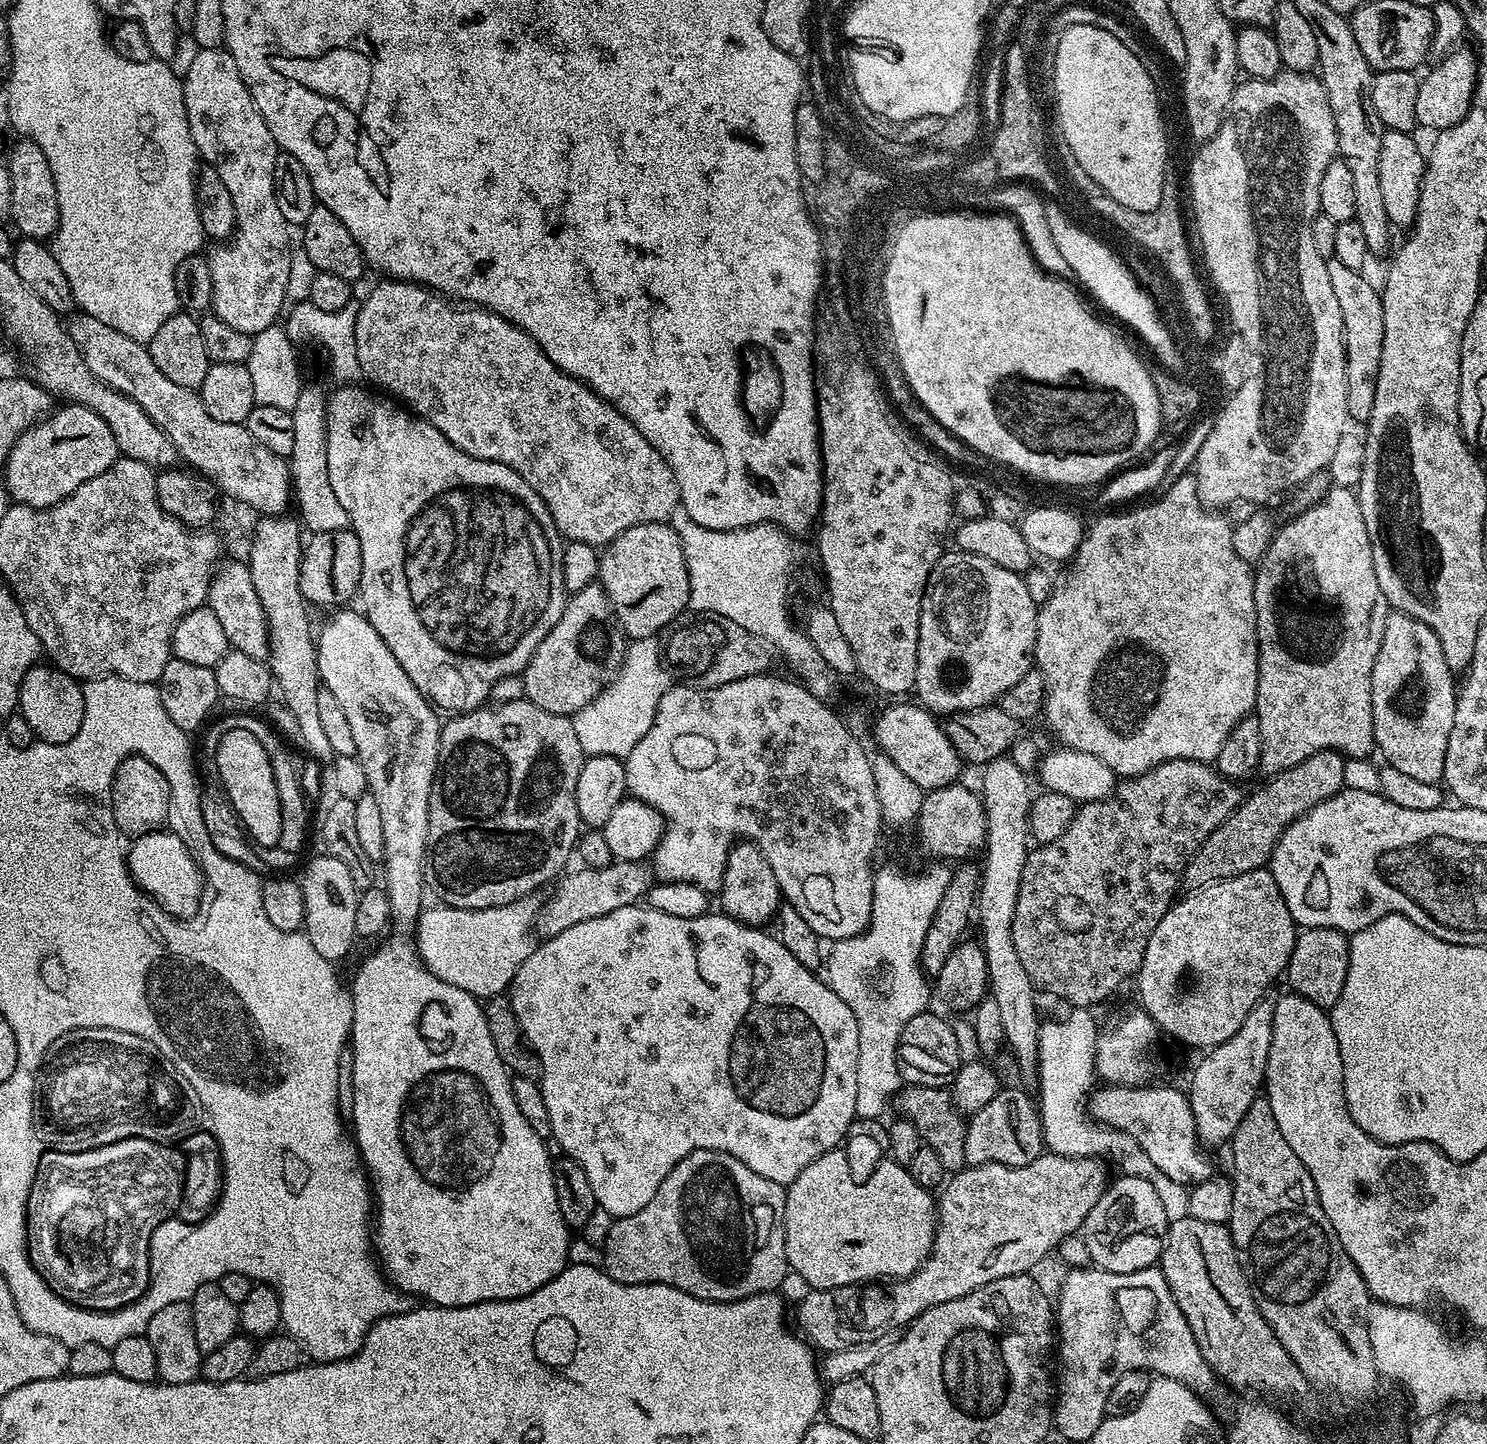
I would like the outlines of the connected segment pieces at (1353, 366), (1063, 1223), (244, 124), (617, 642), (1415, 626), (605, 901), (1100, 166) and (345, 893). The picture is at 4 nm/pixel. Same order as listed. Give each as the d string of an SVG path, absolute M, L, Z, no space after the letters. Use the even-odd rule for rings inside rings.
M1335 258L1328 260L1326 274L1330 274L1330 286L1342 310L1344 327L1344 357L1346 358L1346 410L1353 421L1367 422L1370 410L1374 410L1374 390L1378 386L1378 370L1382 366L1382 310L1383 295L1364 277L1361 270L1350 270Z
M1045 1151L1037 1160L1030 1162L1026 1166L1006 1166L1005 1164L974 1164L965 1166L959 1172L949 1175L946 1183L939 1189L938 1199L935 1201L936 1206L936 1236L932 1240L932 1251L928 1253L927 1260L916 1269L910 1276L893 1279L883 1288L880 1282L865 1282L862 1284L847 1284L841 1288L817 1288L815 1290L805 1291L804 1301L800 1304L796 1316L800 1319L800 1326L804 1330L803 1335L821 1353L827 1354L837 1352L843 1348L849 1348L852 1344L861 1344L867 1340L878 1338L887 1332L894 1332L903 1329L912 1323L916 1317L921 1316L926 1310L930 1310L934 1306L938 1306L942 1302L950 1302L954 1298L962 1298L966 1294L970 1294L974 1290L978 1290L978 1286L986 1286L986 1282L994 1282L994 1278L1006 1278L1007 1276L1023 1276L1033 1271L1032 1267L1043 1258L1047 1252L1055 1253L1060 1247L1060 1243L1067 1236L1075 1236L1081 1231L1086 1222L1086 1218L1090 1214L1090 1210L1094 1210L1094 1206L1098 1202L1098 1198L1102 1198L1105 1188L1110 1183L1110 1175L1104 1169L1105 1161L1094 1156L1063 1156L1057 1152Z
M202 48L198 58L194 58L194 62L190 65L190 70L186 70L186 74L182 77L182 83L184 85L184 101L186 102L186 118L190 122L190 134L194 138L194 146L197 153L201 157L208 156L207 163L215 166L218 170L218 178L222 178L222 183L226 186L236 211L236 225L230 239L227 241L226 246L228 248L222 248L226 246L216 246L213 252L209 251L207 253L210 278L213 282L211 311L218 318L222 318L222 322L234 326L234 330L242 330L242 334L254 337L260 331L275 325L281 319L286 308L290 270L294 267L294 247L292 248L292 236L288 233L291 232L290 226L286 222L286 218L282 218L282 210L278 210L278 198L274 198L274 162L278 155L276 139L274 134L270 134L268 123L262 118L258 106L254 106L254 98L250 94L247 82L244 81L242 74L238 70L238 62L234 62L234 58L224 48Z
M594 582L590 586L586 586L586 590L567 597L562 610L562 618L558 618L558 622L554 622L550 634L546 634L546 638L542 638L542 642L538 642L538 650L534 650L530 662L522 673L523 695L534 706L542 706L542 710L550 710L550 714L572 718L576 712L586 707L607 687L609 681L619 671L625 651L626 640L614 623L614 613L608 602L608 595L604 593L604 589L600 587L599 583Z
M1392 610L1388 613L1386 630L1382 634L1382 646L1378 650L1378 658L1374 662L1372 671L1372 717L1374 718L1374 738L1378 752L1384 755L1383 763L1389 768L1399 770L1401 774L1407 774L1410 778L1418 778L1418 782L1430 782L1440 784L1444 779L1444 767L1446 766L1446 746L1450 742L1450 726L1454 726L1454 710L1458 686L1452 682L1454 670L1446 666L1445 655L1442 654L1442 644L1438 642L1438 634L1426 622L1418 622L1418 618L1410 618L1406 614Z
M617 860L605 868L577 867L577 872L569 871L555 881L552 893L541 903L536 913L534 925L541 937L557 936L562 930L570 930L570 926L578 926L578 922L586 922L590 918L602 918L602 914L610 914L610 910L622 910L626 906L643 901L648 887L654 884L654 876L643 863L634 860Z
M1083 24L1082 26L1070 26L1065 32L1059 33L1056 44L1056 55L1051 57L1054 64L1054 77L1056 79L1056 89L1058 96L1054 99L1056 106L1055 119L1060 125L1060 130L1065 136L1066 148L1070 153L1071 159L1078 162L1078 166L1082 166L1082 170L1086 170L1086 174L1090 174L1090 178L1097 183L1101 193L1107 199L1121 203L1122 206L1129 207L1134 211L1152 211L1162 202L1164 197L1164 182L1168 168L1168 136L1164 133L1164 120L1160 117L1160 96L1156 93L1156 84L1152 81L1152 76L1148 73L1148 68L1139 59L1137 53L1130 51L1125 44L1118 38L1114 38L1114 34L1110 34L1106 30L1102 30L1097 24Z
M319 854L304 868L304 873L298 876L302 886L302 898L306 898L306 914L304 915L303 931L310 938L310 946L322 954L322 958L339 962L352 948L352 943L358 940L354 930L354 913L358 910L358 890L354 886L354 878L350 878L350 870L346 870L343 862L327 854Z

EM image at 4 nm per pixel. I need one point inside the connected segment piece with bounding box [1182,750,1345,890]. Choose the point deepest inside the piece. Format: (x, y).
(1245, 841)

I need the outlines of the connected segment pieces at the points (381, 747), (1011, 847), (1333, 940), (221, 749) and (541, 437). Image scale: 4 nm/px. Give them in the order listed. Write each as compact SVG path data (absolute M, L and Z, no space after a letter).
M348 610L337 611L337 616L321 632L319 629L316 661L320 671L320 683L330 690L330 694L334 694L334 698L338 698L343 712L346 713L346 719L350 721L356 747L355 757L366 774L366 790L378 802L378 811L382 814L385 838L382 887L390 898L391 923L398 931L411 933L426 904L424 855L428 833L428 803L436 777L442 720L437 709L420 693L418 686L410 682L410 674L406 674L402 666L398 666L398 658L390 654L390 646L382 642L378 630L374 630L374 626L370 626L368 619L359 611L344 611Z
M1007 755L998 756L991 760L990 763L983 765L982 772L984 772L984 792L982 791L982 803L984 806L984 817L988 823L988 831L986 833L986 843L983 845L982 852L985 852L984 860L982 859L982 871L980 874L980 893L976 896L976 907L974 909L975 915L980 915L980 937L979 943L984 950L984 958L986 966L988 967L988 983L990 985L990 998L994 1002L998 1002L998 1011L1002 1014L1002 1030L1004 1031L1004 1038L1007 1047L1012 1047L1012 1052L1016 1055L1016 1060L1020 1063L1020 1068L1029 1074L1035 1073L1036 1070L1036 1055L1038 1054L1038 1038L1040 1037L1040 1025L1042 1017L1036 1013L1036 996L1038 997L1037 989L1030 982L1030 974L1026 974L1026 970L1022 966L1022 961L1018 958L1018 950L1014 950L1014 934L1012 933L1012 923L1014 922L1014 906L1018 902L1018 886L1022 882L1022 870L1024 863L1030 851L1030 829L1028 827L1028 815L1032 813L1032 801L1034 799L1034 791L1028 785L1030 780L1029 773L1018 770L1018 766L1014 766L1014 762Z
M1305 928L1294 942L1294 950L1290 954L1290 962L1286 969L1286 981L1293 993L1310 1002L1314 1006L1330 1010L1338 1002L1338 994L1342 994L1342 986L1346 986L1346 970L1350 966L1349 937L1333 928Z
M243 726L230 729L216 744L216 772L220 775L218 783L236 810L243 831L258 844L260 840L261 849L277 847L282 838L282 806L278 802L278 786L274 786L270 758L266 758L266 750L262 750L259 735Z
M391 278L385 279L383 282L385 284L378 285L365 298L364 305L362 303L359 305L359 312L355 318L356 346L354 355L358 363L361 364L363 379L368 379L369 385L381 384L385 388L385 390L383 389L385 393L391 394L401 405L411 409L421 420L430 422L430 426L434 426L442 434L446 434L446 438L450 442L454 442L454 446L458 446L458 450L462 450L474 458L493 460L499 464L510 466L519 476L526 478L526 482L530 482L530 486L540 495L542 502L546 502L546 506L554 518L554 526L560 531L561 537L565 541L577 540L583 544L607 546L614 538L618 538L618 534L622 534L639 524L665 523L677 511L680 504L680 491L670 466L658 454L658 450L654 450L654 446L650 446L650 442L646 442L646 438L642 438L642 434L638 434L634 425L613 404L597 396L581 380L568 376L558 366L554 366L554 362L550 362L550 358L546 358L546 354L538 346L538 342L534 342L534 338L530 338L530 334L526 334L510 321L495 316L492 312L479 306L451 308L448 305L451 303L443 295L425 288L422 284Z

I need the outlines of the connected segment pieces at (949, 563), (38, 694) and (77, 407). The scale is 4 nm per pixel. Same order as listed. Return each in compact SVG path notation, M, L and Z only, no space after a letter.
M945 551L930 574L922 598L914 689L915 695L920 695L919 703L933 714L969 712L995 705L1001 694L1034 666L1037 611L1038 605L1031 600L1021 573L1002 570L1002 566L979 554Z
M55 666L31 668L22 678L19 715L30 722L30 730L37 741L46 744L65 744L78 734L84 717L84 689L81 681L66 675Z
M65 403L60 407L47 418L25 429L10 450L8 459L3 461L2 484L7 489L9 497L17 504L25 504L31 508L49 508L51 504L62 502L67 496L74 494L78 486L90 482L90 478L98 478L98 474L112 467L120 456L120 448L116 445L114 434L110 434L110 426L106 426L106 422L102 422L102 418L94 414L94 410L81 404Z

